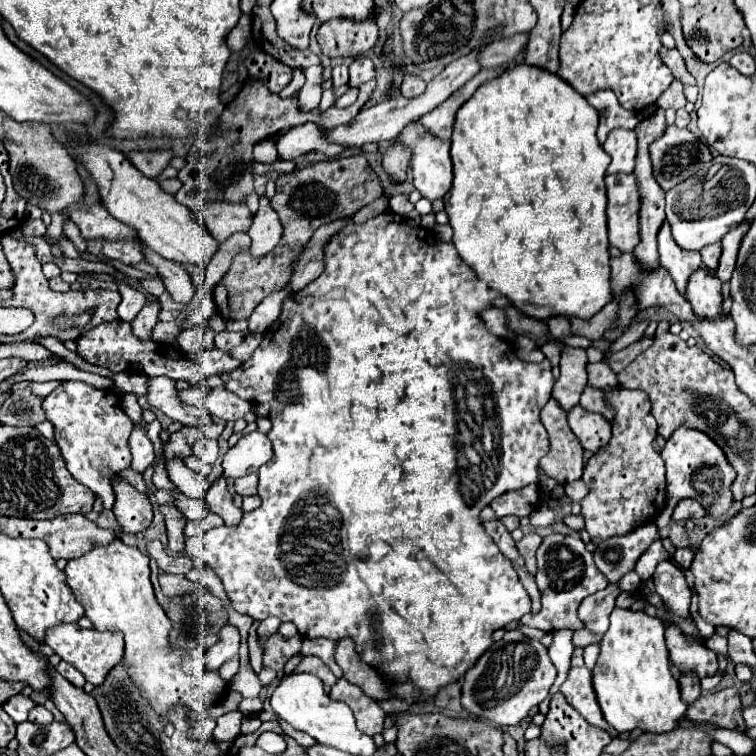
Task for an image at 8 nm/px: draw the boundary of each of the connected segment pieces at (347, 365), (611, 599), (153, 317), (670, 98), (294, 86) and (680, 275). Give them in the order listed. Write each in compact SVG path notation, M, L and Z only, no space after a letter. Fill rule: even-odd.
M391 209L367 219L363 225L357 225L353 217L345 217L345 227L323 245L323 263L323 273L309 283L309 287L283 301L277 325L273 325L273 331L269 327L263 333L269 341L261 343L251 359L241 363L233 373L221 375L225 387L241 399L271 405L269 419L273 427L267 435L273 445L273 459L259 469L261 507L243 513L237 527L221 525L207 531L203 535L203 557L223 581L225 593L239 613L251 615L257 621L275 615L281 621L295 623L299 635L309 639L325 637L339 641L349 635L363 661L377 667L395 683L395 697L415 697L423 691L427 699L433 699L441 685L457 681L479 655L487 651L493 643L491 633L495 629L519 621L531 611L529 593L521 585L509 559L485 533L479 513L501 493L539 483L537 463L549 453L549 437L539 413L551 397L555 379L547 359L543 363L527 363L515 355L509 341L487 331L481 313L493 307L491 303L501 297L501 291L481 285L477 275L473 275L473 269L457 255L453 243L435 241L427 229L411 227L407 217L395 217ZM491 427L497 427L499 437L483 437Z
M609 583L603 591L597 591L583 599L579 605L579 619L587 631L601 637L609 627L609 615L615 607L615 597L619 595L617 583Z
M147 301L145 307L139 311L139 315L131 323L133 325L133 333L139 339L149 339L151 329L159 321L159 313L161 313L161 303L159 301Z
M677 79L659 95L659 99L655 101L655 105L657 107L661 107L661 109L669 109L669 107L673 107L673 109L681 109L683 105L685 105L685 97L683 97L683 85L681 83L677 83Z
M291 69L291 71L293 71L293 79L291 79L291 83L281 91L283 97L295 95L295 93L303 87L303 83L305 83L305 77L303 77L303 71L301 71L301 69Z
M667 221L661 225L661 231L657 233L657 245L659 245L661 265L671 273L677 289L683 293L689 275L703 265L701 255L697 251L685 251L677 247L675 239L671 237Z

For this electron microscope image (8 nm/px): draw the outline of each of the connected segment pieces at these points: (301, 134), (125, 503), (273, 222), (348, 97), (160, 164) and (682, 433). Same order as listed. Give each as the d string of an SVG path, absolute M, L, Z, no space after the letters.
M303 123L303 125L293 127L289 133L285 133L279 139L277 149L279 149L279 157L285 161L291 161L293 157L307 151L321 151L327 157L333 157L333 155L337 157L345 151L345 147L329 143L325 133L319 133L315 123Z
M113 477L113 489L117 495L113 513L117 517L119 527L125 533L147 531L153 519L153 507L151 501L145 497L145 493L139 493L135 487L131 487L125 481L119 481L117 477Z
M265 195L259 197L259 209L253 217L253 223L249 227L251 237L251 255L261 257L275 249L275 245L281 239L281 223L277 213L269 207L269 199Z
M350 87L339 99L336 100L335 106L346 108L352 105L358 97L358 88Z
M157 149L157 151L129 151L129 161L145 175L145 177L157 177L173 159L171 149Z
M677 427L677 431L673 431L673 435L667 439L667 443L659 455L665 461L667 487L669 487L667 505L655 521L659 529L663 529L669 523L673 507L681 499L687 499L687 497L701 501L705 507L711 507L709 509L711 517L719 517L731 507L733 495L729 491L729 485L735 479L735 471L729 465L729 461L725 459L725 453L721 451L721 447L717 447L717 443L713 443L713 439L709 439L709 435L705 435L701 431L687 429L687 427Z

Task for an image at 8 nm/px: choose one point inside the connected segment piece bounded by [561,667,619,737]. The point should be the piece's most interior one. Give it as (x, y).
(577, 689)

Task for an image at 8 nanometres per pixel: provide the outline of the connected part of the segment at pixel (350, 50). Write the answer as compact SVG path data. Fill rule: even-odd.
M373 13L369 19L329 19L321 23L317 31L317 43L321 53L335 57L357 57L365 55L379 41L379 15Z

